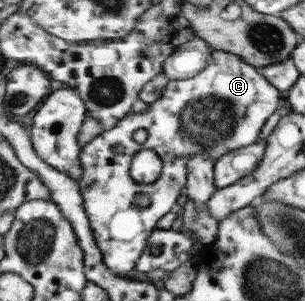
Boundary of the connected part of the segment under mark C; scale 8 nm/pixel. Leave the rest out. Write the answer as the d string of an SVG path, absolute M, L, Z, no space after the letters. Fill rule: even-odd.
M213 50L208 58L208 65L196 76L190 79L170 80L163 96L157 102L150 104L147 112L128 114L115 128L106 130L90 144L82 148L80 159L84 174L80 178L80 189L85 200L85 210L90 220L91 229L97 239L97 245L103 252L104 262L107 268L123 278L131 270L136 269L141 256L148 246L148 239L157 230L161 217L169 214L177 207L179 194L185 194L188 185L188 158L196 152L209 152L214 161L228 152L242 149L260 140L260 134L265 123L271 119L279 104L281 104L282 92L273 86L272 82L262 73L262 69L244 61L236 54L227 54L223 51ZM145 130L146 141L139 144L135 142L135 132ZM140 150L154 150L161 156L164 162L162 175L157 182L141 186L132 177L132 160ZM145 194L150 204L146 207L135 205L135 196Z

